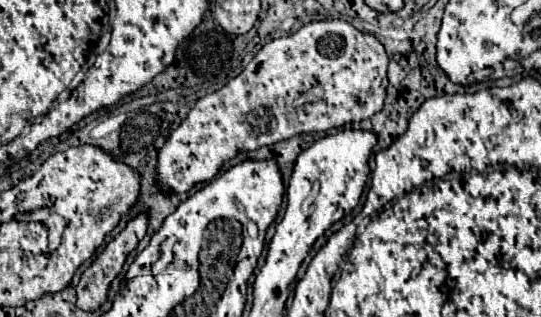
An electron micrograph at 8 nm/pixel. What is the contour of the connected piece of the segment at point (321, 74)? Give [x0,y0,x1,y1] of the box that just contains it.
[156,20,388,196]

